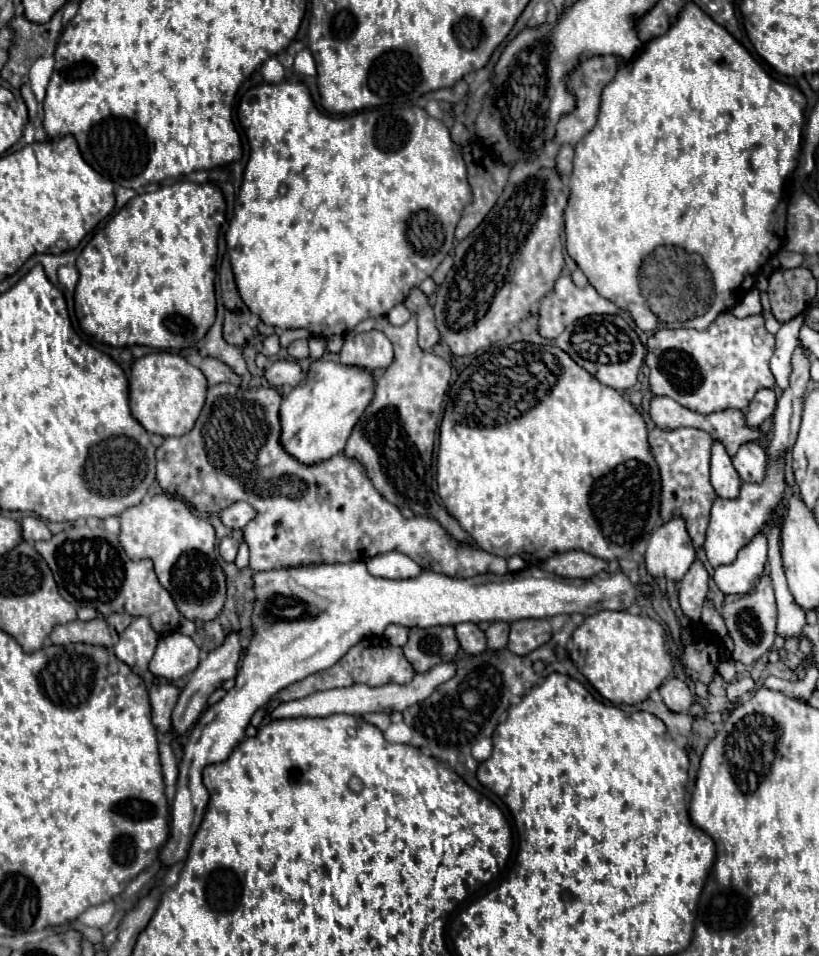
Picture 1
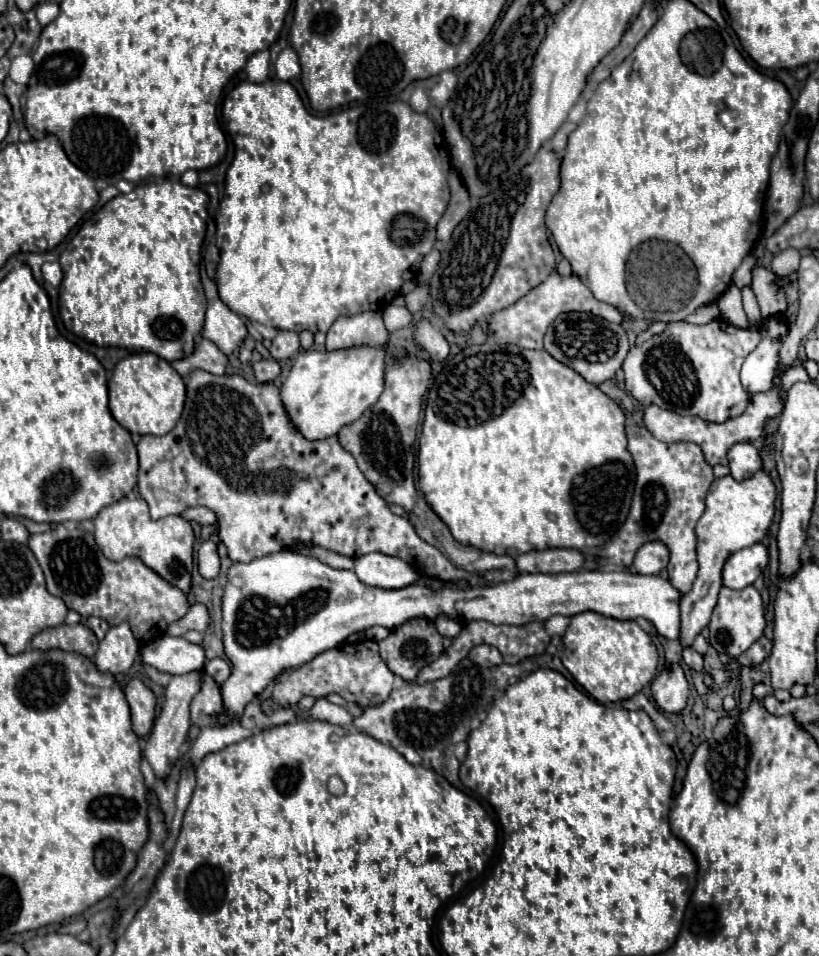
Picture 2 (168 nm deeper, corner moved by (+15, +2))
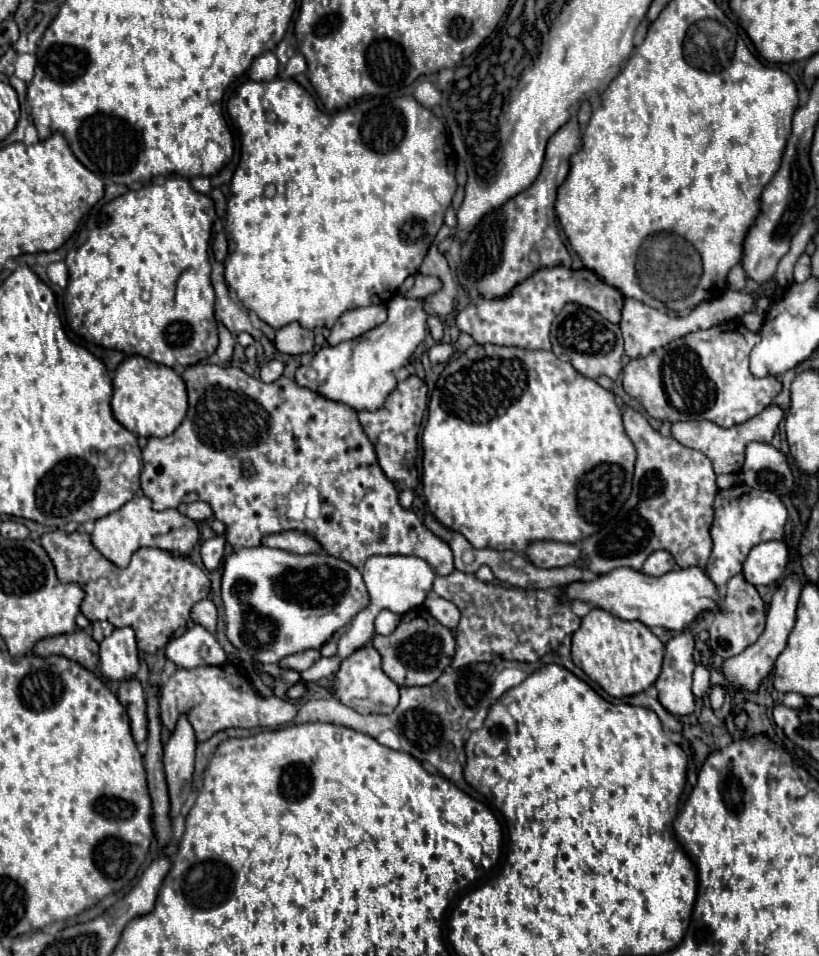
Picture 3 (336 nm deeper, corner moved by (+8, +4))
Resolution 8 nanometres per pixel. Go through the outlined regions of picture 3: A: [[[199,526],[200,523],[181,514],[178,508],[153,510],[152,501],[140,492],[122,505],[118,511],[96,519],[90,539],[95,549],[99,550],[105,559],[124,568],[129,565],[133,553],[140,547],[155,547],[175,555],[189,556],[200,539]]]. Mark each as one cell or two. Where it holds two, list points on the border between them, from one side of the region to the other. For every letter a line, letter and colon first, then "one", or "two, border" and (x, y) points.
A: one

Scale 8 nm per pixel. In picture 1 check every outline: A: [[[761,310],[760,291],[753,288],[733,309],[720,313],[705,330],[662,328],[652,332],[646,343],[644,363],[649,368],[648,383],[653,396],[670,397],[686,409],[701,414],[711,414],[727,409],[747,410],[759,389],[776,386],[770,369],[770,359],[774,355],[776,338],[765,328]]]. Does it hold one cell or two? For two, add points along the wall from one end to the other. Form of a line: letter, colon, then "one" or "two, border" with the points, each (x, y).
A: two, border (729, 311), (738, 318), (761, 314)

